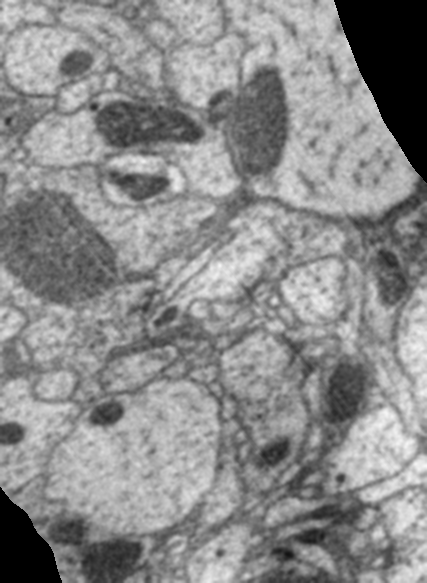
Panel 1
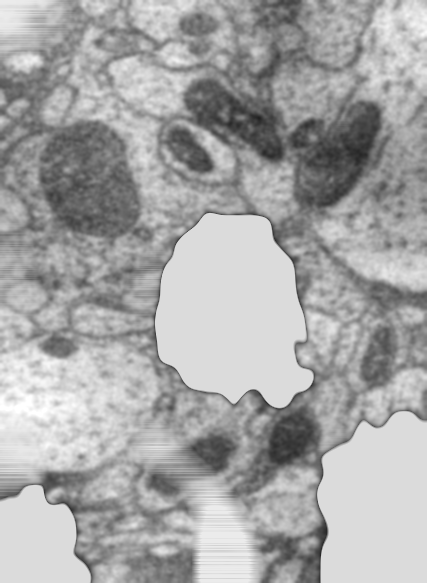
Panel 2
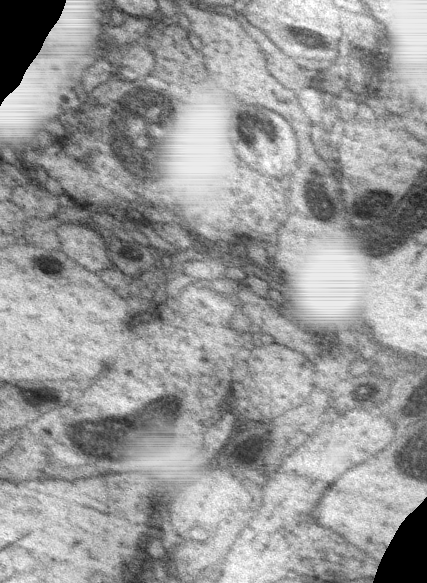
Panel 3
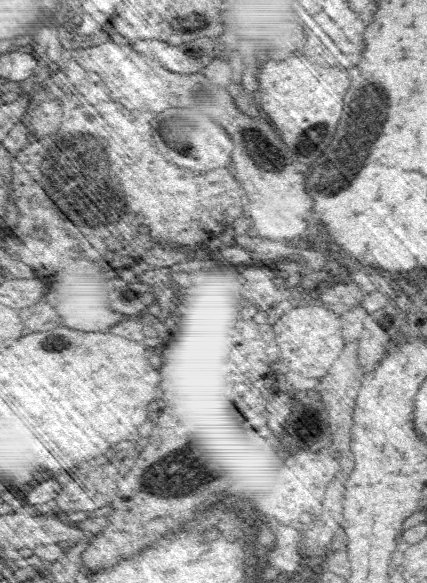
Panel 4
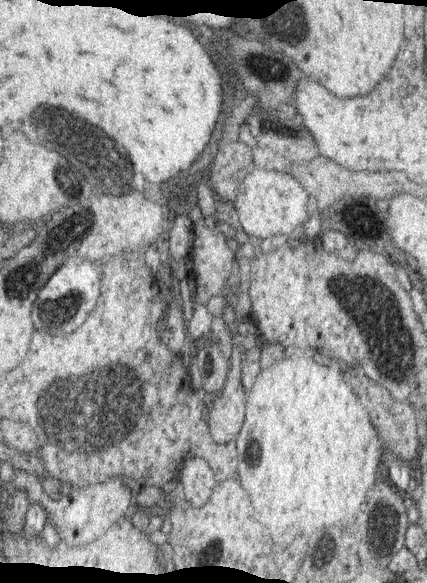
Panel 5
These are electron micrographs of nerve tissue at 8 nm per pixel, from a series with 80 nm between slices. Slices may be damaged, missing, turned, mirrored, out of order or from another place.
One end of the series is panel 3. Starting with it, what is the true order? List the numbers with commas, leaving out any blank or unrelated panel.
3, 4, 5, 2, 1

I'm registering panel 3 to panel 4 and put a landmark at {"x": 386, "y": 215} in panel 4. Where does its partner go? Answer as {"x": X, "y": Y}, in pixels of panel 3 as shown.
{"x": 402, "y": 301}

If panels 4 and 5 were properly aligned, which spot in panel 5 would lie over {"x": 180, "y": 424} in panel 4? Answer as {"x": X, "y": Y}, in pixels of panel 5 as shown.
{"x": 342, "y": 338}

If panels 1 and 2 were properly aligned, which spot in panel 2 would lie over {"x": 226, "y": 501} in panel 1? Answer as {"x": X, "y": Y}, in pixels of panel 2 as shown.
{"x": 126, "y": 482}

